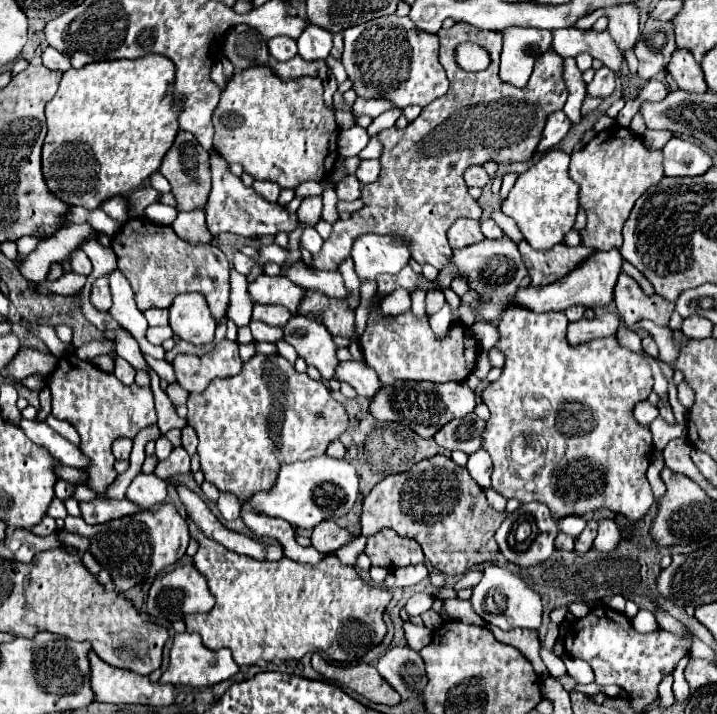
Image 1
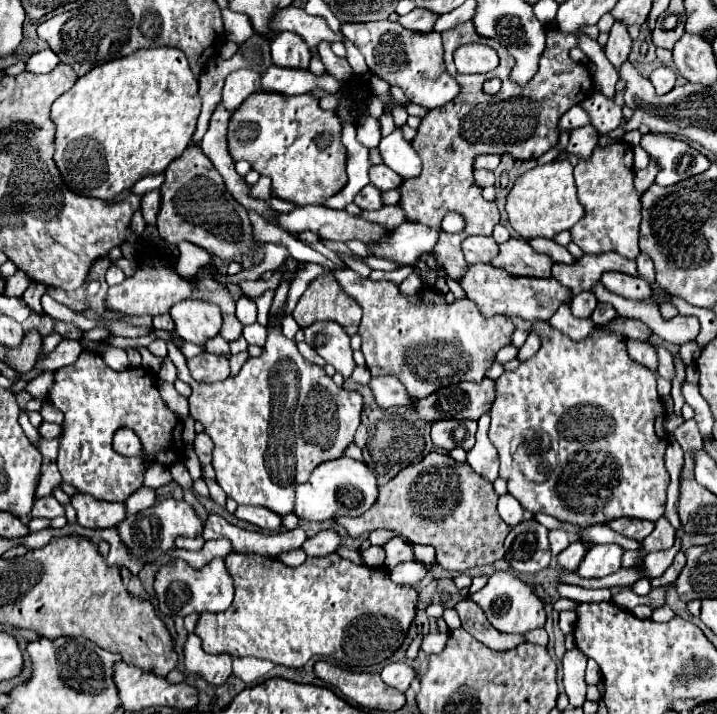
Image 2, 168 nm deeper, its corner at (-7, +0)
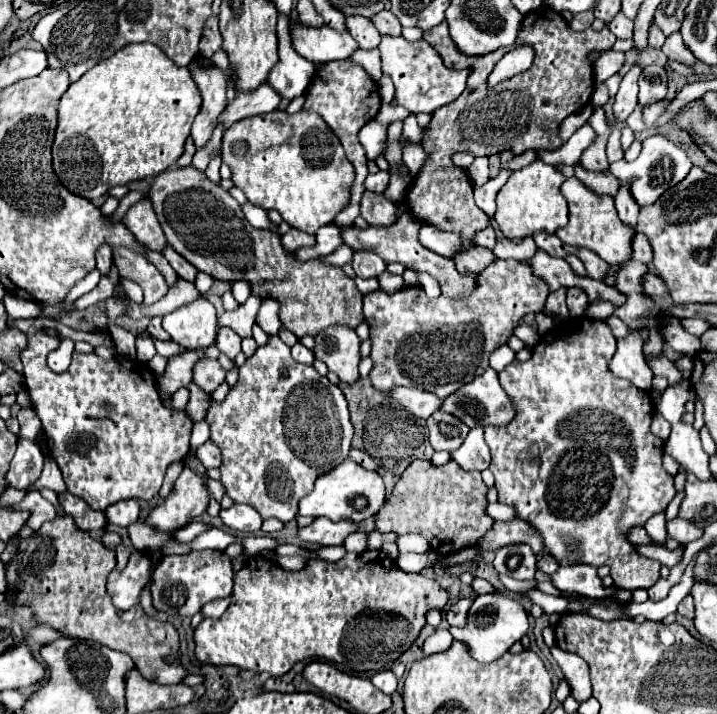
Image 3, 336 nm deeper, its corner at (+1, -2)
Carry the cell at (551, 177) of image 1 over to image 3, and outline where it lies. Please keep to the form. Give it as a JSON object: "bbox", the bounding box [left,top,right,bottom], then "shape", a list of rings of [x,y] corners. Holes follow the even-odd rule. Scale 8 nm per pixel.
{"bbox":[493,161,569,239],"shape":[[[535,161],[529,167],[513,171],[509,181],[497,193],[497,211],[493,215],[503,235],[507,239],[523,239],[533,233],[555,233],[565,227],[569,221],[569,211],[567,201],[559,191],[563,181],[563,173],[543,161]]]}

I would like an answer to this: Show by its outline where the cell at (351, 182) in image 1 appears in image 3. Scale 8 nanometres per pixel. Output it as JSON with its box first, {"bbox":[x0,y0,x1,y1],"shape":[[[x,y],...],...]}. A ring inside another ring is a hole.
{"bbox":[361,191,397,227],"shape":[[[373,191],[363,193],[361,217],[369,225],[383,225],[383,227],[393,225],[397,221],[395,205],[389,199],[385,199],[381,193],[373,193]]]}

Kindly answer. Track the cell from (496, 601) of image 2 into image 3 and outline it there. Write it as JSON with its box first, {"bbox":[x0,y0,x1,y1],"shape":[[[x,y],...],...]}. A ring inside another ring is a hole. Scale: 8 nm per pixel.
{"bbox":[451,593,529,663],"shape":[[[487,593],[475,597],[467,617],[467,625],[463,629],[451,631],[451,635],[453,639],[463,641],[477,661],[491,663],[499,659],[515,641],[519,641],[527,633],[527,629],[529,629],[527,611],[519,601],[507,597],[505,593]]]}

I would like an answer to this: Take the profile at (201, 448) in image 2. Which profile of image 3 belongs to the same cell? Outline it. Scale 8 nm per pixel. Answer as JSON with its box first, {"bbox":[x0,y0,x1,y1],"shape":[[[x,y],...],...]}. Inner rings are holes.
{"bbox":[195,441,221,469],"shape":[[[205,441],[201,447],[197,447],[195,455],[207,469],[221,465],[221,451],[217,449],[217,445],[213,441]]]}

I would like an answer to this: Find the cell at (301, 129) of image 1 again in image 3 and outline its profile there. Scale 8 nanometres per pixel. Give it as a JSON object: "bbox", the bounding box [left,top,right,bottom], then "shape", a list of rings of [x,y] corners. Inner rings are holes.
{"bbox":[221,111,355,233],"shape":[[[273,111],[273,113],[263,113],[261,117],[245,117],[245,121],[237,121],[237,125],[233,125],[233,129],[227,129],[224,132],[221,143],[221,159],[225,165],[231,167],[233,171],[233,183],[247,195],[247,199],[253,203],[253,205],[259,205],[263,209],[277,209],[283,217],[283,221],[287,221],[291,227],[297,227],[301,231],[307,231],[307,233],[315,233],[319,227],[323,225],[329,225],[333,223],[333,217],[349,203],[349,191],[351,191],[351,183],[355,179],[355,169],[353,165],[349,165],[349,159],[345,157],[345,151],[343,151],[343,145],[339,143],[337,135],[329,129],[329,125],[325,125],[325,121],[321,121],[321,117],[317,117],[317,113],[307,113],[307,111],[299,111],[295,113],[293,117],[287,113],[287,111]]]}

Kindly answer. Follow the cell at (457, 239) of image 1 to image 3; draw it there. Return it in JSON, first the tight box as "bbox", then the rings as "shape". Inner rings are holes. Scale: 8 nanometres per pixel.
{"bbox":[453,247,495,273],"shape":[[[469,247],[463,253],[459,253],[453,261],[459,273],[481,273],[489,263],[495,261],[495,255],[491,249]]]}

